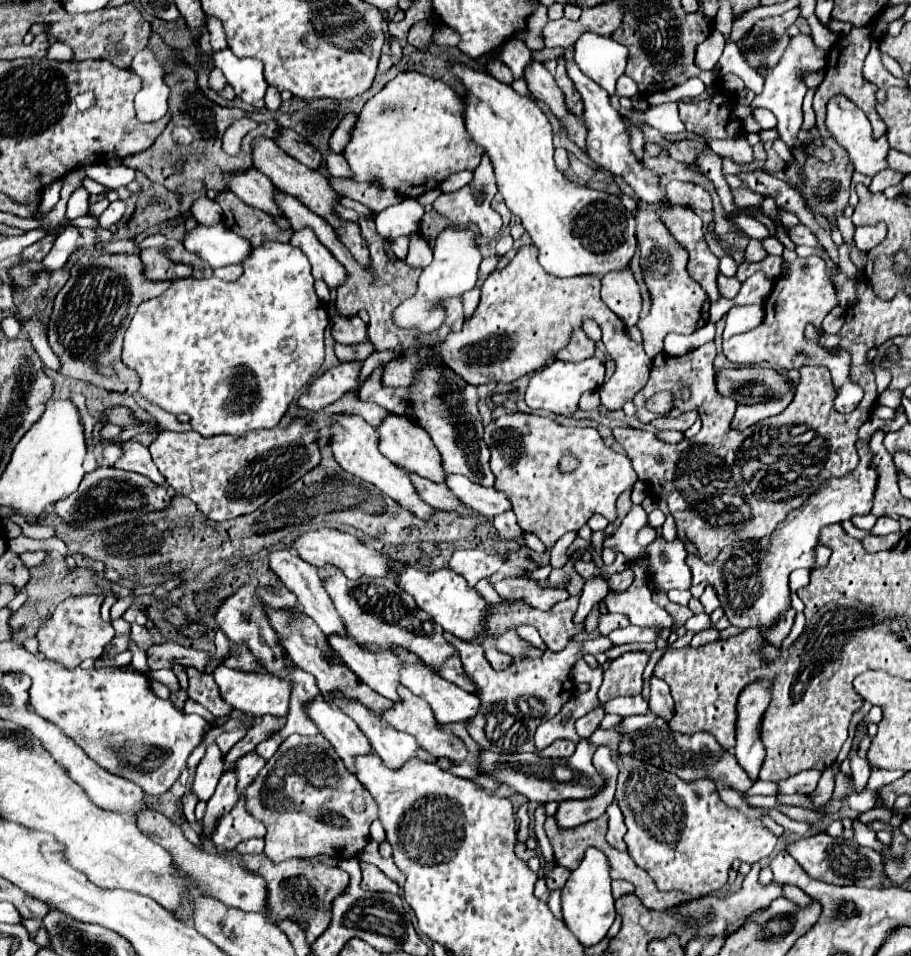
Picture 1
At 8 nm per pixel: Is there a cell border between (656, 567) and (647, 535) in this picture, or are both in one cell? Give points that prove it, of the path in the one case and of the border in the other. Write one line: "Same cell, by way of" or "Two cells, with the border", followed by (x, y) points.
Two cells, with the border (651, 584), (649, 582), (648, 576), (649, 572), (647, 565), (647, 549), (656, 541), (657, 537)

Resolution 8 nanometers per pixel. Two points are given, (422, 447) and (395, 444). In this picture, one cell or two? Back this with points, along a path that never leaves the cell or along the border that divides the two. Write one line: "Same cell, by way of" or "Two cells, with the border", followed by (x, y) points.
Same cell, by way of (407, 445)

